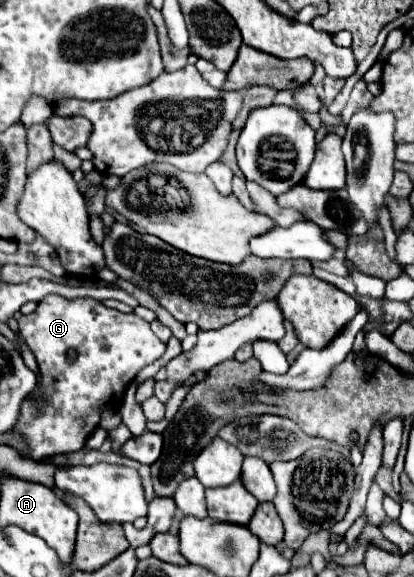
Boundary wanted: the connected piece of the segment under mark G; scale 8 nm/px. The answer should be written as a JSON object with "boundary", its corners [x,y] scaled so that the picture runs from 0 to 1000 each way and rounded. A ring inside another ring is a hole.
{"boundary":[[[135,510],[111,513],[92,523],[92,534],[53,548],[43,562],[58,593],[87,617],[111,690],[111,711],[101,714],[87,714],[87,707],[58,693],[39,735],[39,745],[68,756],[68,787],[77,797],[193,780],[203,763],[237,738],[242,718],[251,711],[285,714],[309,666],[343,638],[377,627],[401,610],[401,596],[338,548],[256,534],[227,516],[164,520]],[[169,603],[188,610],[179,627],[159,624]]]}

